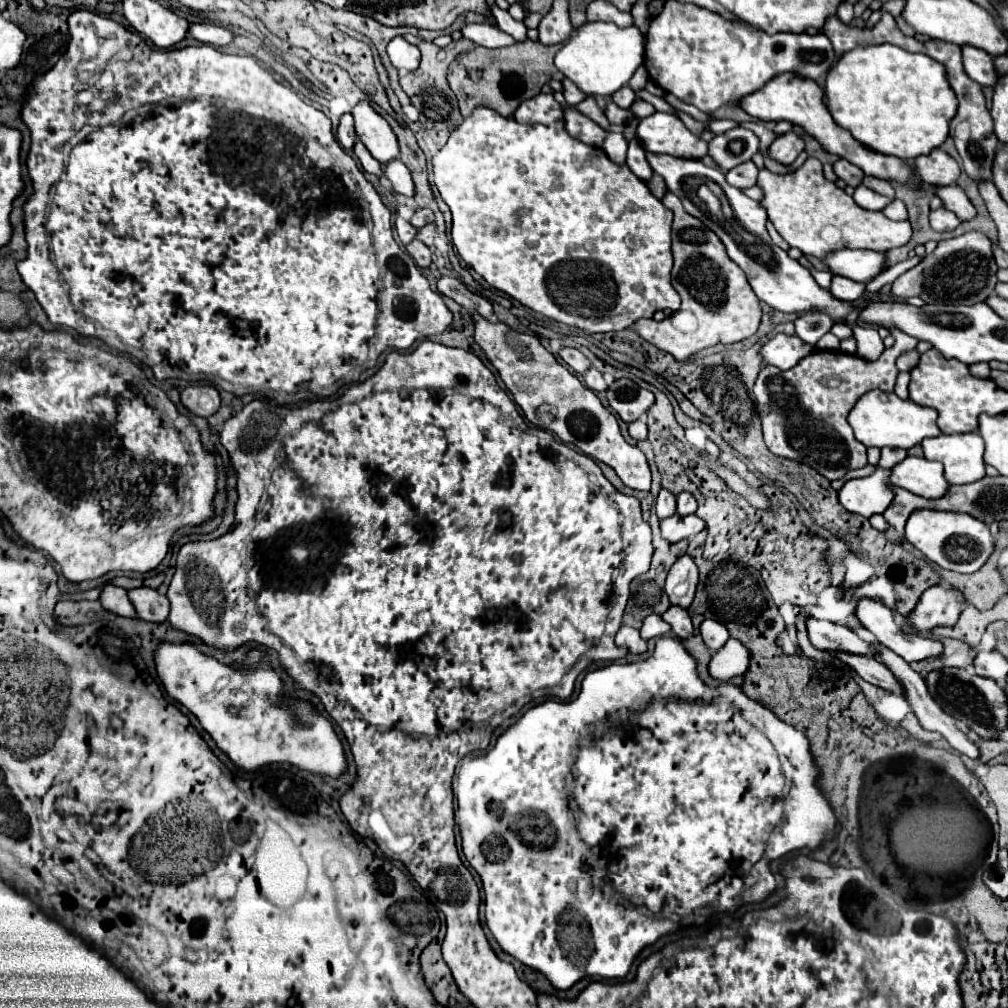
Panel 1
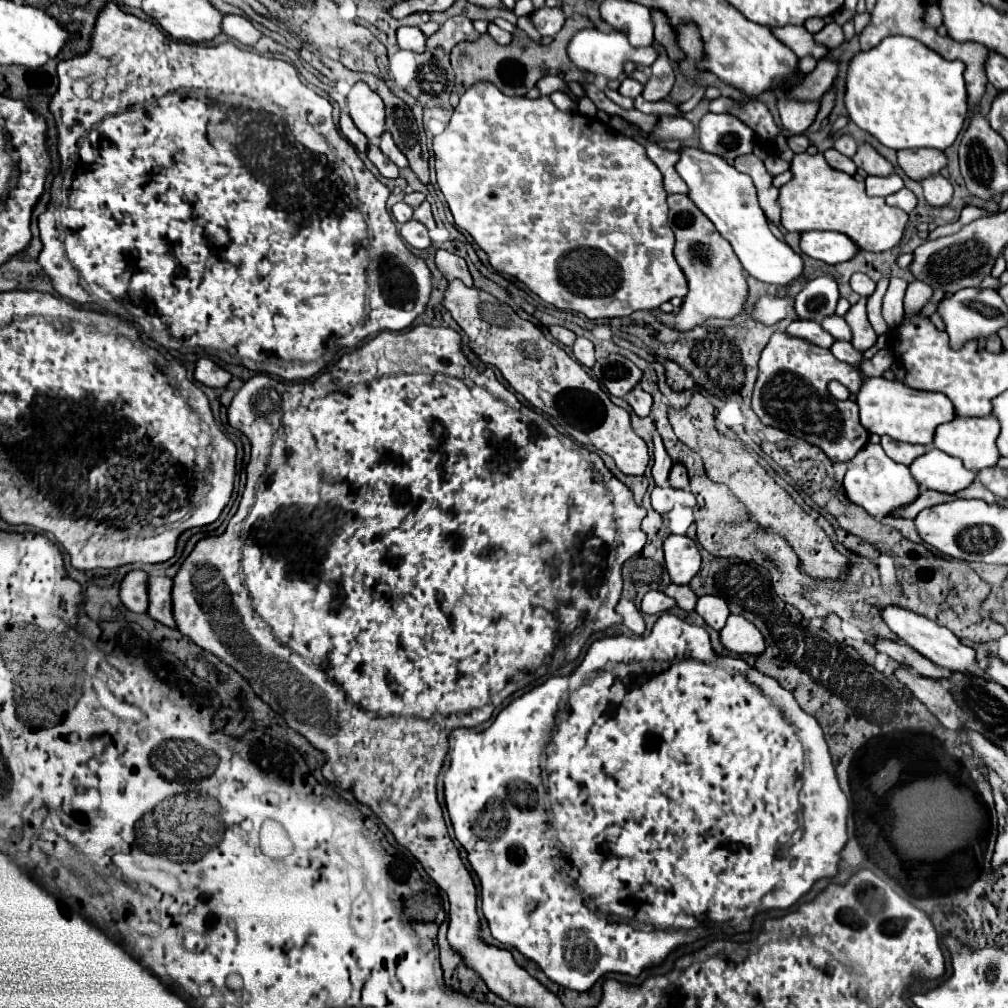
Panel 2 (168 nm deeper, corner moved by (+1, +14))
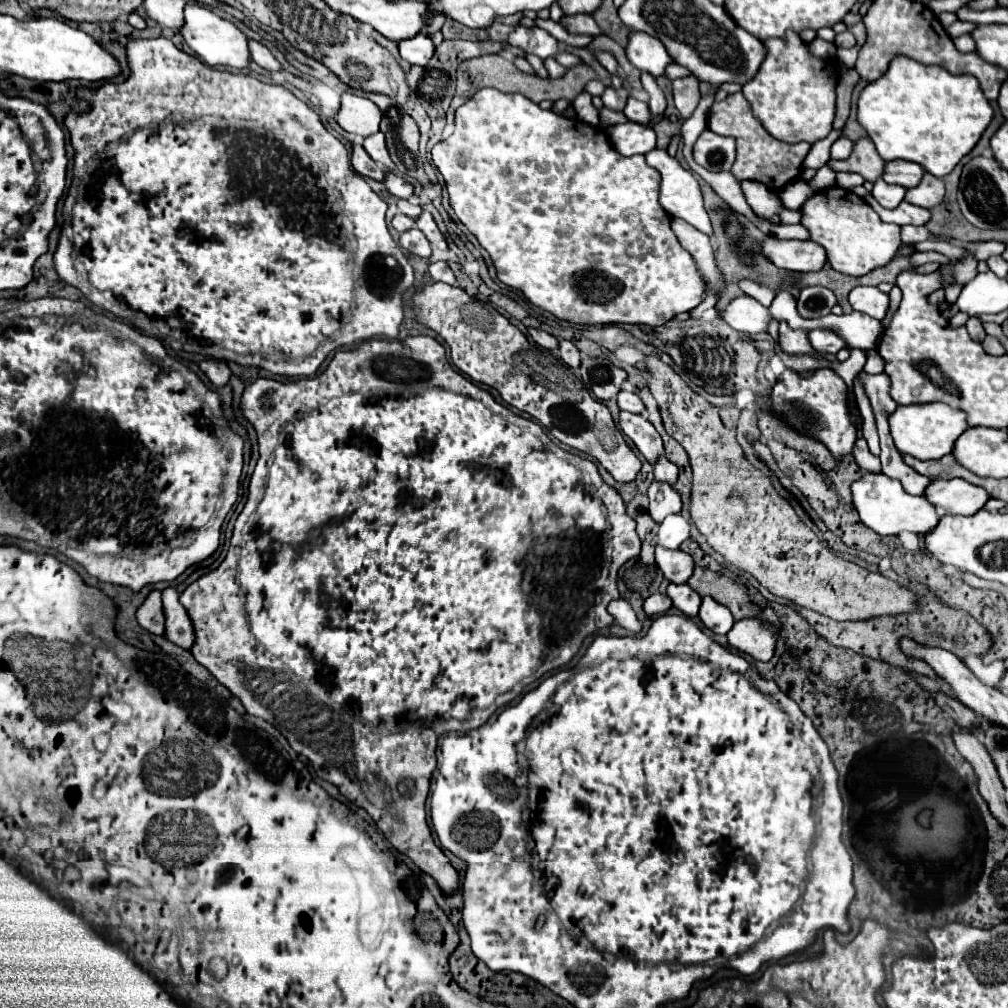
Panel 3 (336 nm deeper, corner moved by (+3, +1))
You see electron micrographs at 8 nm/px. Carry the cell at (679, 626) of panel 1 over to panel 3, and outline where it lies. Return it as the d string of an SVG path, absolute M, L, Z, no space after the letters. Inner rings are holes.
M669 584L667 596L673 600L673 606L675 606L681 614L685 614L685 616L689 616L689 618L697 616L699 606L701 606L701 596L695 594L687 584L683 584L683 586Z

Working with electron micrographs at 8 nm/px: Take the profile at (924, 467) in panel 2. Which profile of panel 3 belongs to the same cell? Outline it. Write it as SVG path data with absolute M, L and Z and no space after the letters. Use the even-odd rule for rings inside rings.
M951 478L951 480L931 480L925 488L925 498L933 506L941 506L951 514L975 514L983 508L983 504L989 500L989 494L985 494L983 488L969 484L963 478Z

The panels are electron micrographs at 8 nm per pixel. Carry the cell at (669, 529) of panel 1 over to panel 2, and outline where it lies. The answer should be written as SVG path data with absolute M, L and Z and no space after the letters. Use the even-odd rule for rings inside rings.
M669 485L655 487L651 491L651 505L657 513L669 513L675 505L685 505L685 507L695 507L695 495L687 489L673 489Z

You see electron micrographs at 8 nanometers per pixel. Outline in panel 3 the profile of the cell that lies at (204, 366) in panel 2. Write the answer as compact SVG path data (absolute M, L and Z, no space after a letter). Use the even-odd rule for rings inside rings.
M203 360L199 364L201 372L205 372L205 376L209 378L209 382L215 386L215 388L221 388L229 382L231 378L231 370L227 368L225 362L215 362L215 360Z

